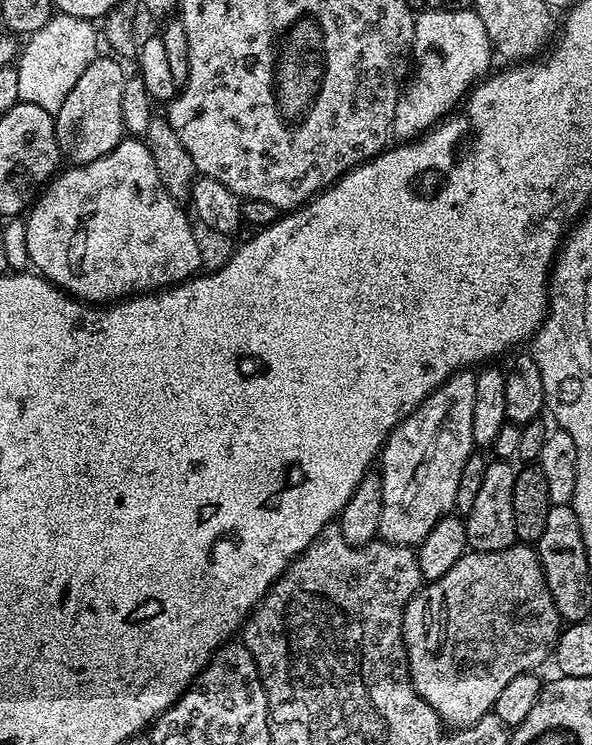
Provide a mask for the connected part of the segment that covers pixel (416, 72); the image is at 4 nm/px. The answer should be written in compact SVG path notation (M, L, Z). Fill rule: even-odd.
M472 8L421 11L414 26L411 72L394 106L392 136L400 142L415 141L451 116L477 81L489 75L493 67L492 58L494 49L491 40L481 18Z

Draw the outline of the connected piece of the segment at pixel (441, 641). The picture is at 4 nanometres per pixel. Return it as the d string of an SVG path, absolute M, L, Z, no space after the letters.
M517 542L506 550L494 550L493 552L469 550L464 553L462 558L458 558L458 562L454 562L454 566L450 566L450 570L446 570L446 574L442 574L442 578L427 581L420 591L412 595L411 602L406 606L404 611L404 645L408 651L408 669L412 685L427 704L434 706L434 710L449 729L469 728L471 724L478 722L495 709L498 698L502 695L502 690L506 690L506 686L510 682L514 682L514 678L518 678L523 672L535 673L536 667L547 656L549 659L553 655L556 640L560 637L561 631L562 621L554 606L554 598L550 598L550 590L546 586L546 578L540 565L540 555L536 553L535 547Z

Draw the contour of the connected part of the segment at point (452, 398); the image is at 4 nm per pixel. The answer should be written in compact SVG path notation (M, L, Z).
M475 371L454 373L388 436L378 457L384 503L379 539L407 548L418 546L437 522L455 509L462 466L474 455L475 385Z

